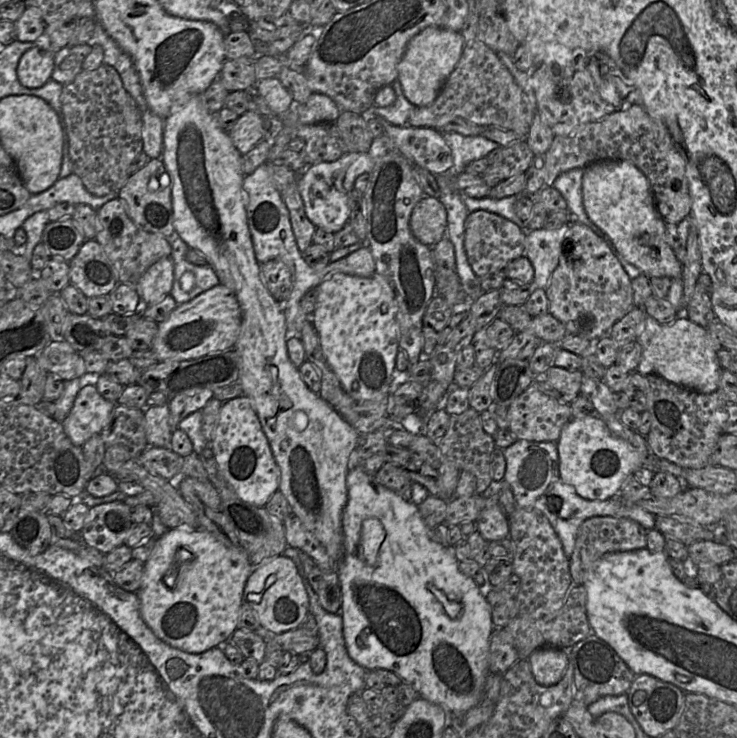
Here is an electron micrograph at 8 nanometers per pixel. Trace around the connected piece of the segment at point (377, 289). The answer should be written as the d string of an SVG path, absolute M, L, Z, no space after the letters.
M336 272L318 286L316 307L310 319L318 333L324 355L345 392L356 402L387 399L400 349L397 301L389 282L377 273L371 277L359 277Z

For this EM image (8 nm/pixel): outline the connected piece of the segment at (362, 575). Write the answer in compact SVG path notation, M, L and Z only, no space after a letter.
M351 468L346 476L347 502L342 513L343 555L337 565L342 603L340 615L343 622L343 637L350 658L367 671L384 669L394 672L403 682L410 684L419 696L443 707L448 713L463 714L476 706L485 688L489 674L490 640L495 629L491 608L481 594L479 586L459 570L459 561L453 554L453 547L445 547L432 537L432 531L423 522L418 506L405 501L393 491L382 486L360 468Z

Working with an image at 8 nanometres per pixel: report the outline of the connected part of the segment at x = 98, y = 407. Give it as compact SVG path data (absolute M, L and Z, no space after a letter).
M94 385L80 389L74 404L61 422L71 442L82 447L107 425L116 403L103 398Z

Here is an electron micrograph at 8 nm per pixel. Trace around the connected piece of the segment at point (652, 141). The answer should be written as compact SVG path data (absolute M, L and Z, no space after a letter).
M641 105L625 107L595 122L585 124L567 136L555 136L545 155L544 186L553 186L560 174L571 169L584 168L603 160L628 160L648 179L656 208L666 223L677 225L691 213L692 200L684 152L675 143L667 127L654 120Z

